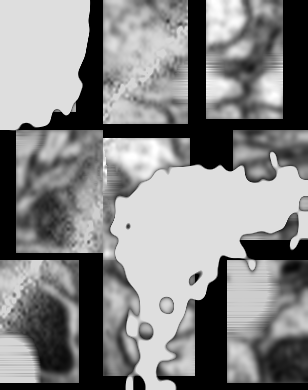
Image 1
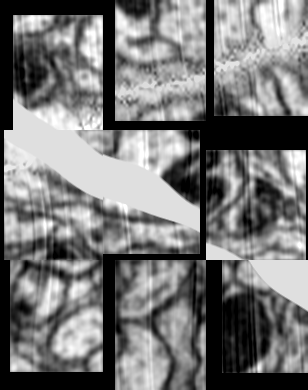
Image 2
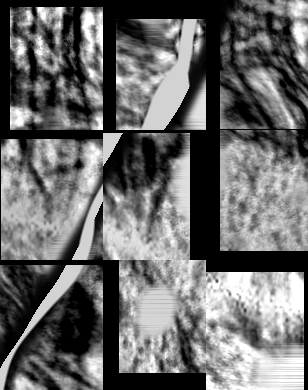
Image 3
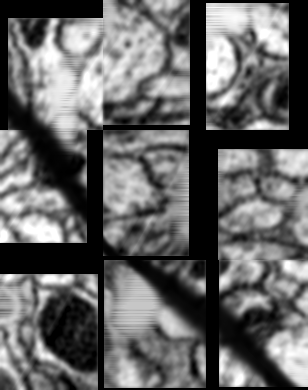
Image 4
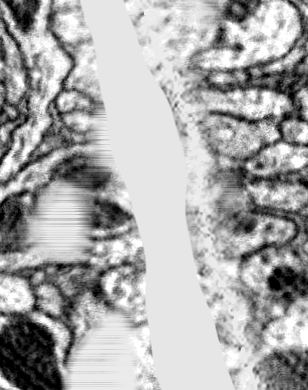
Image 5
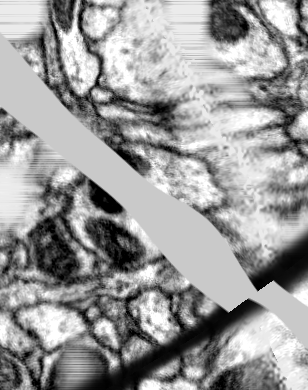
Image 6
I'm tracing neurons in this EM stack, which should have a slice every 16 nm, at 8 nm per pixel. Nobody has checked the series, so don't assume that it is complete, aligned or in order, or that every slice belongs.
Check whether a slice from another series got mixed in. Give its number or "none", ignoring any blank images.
3

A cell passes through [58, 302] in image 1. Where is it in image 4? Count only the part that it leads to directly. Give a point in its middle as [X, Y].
[72, 324]

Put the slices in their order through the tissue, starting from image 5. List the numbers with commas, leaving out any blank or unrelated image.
5, 4, 1, 2, 6

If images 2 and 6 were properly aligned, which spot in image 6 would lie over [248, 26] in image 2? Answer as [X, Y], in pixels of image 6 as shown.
[106, 76]

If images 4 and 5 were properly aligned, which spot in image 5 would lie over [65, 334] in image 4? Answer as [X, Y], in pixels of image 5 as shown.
[19, 362]

